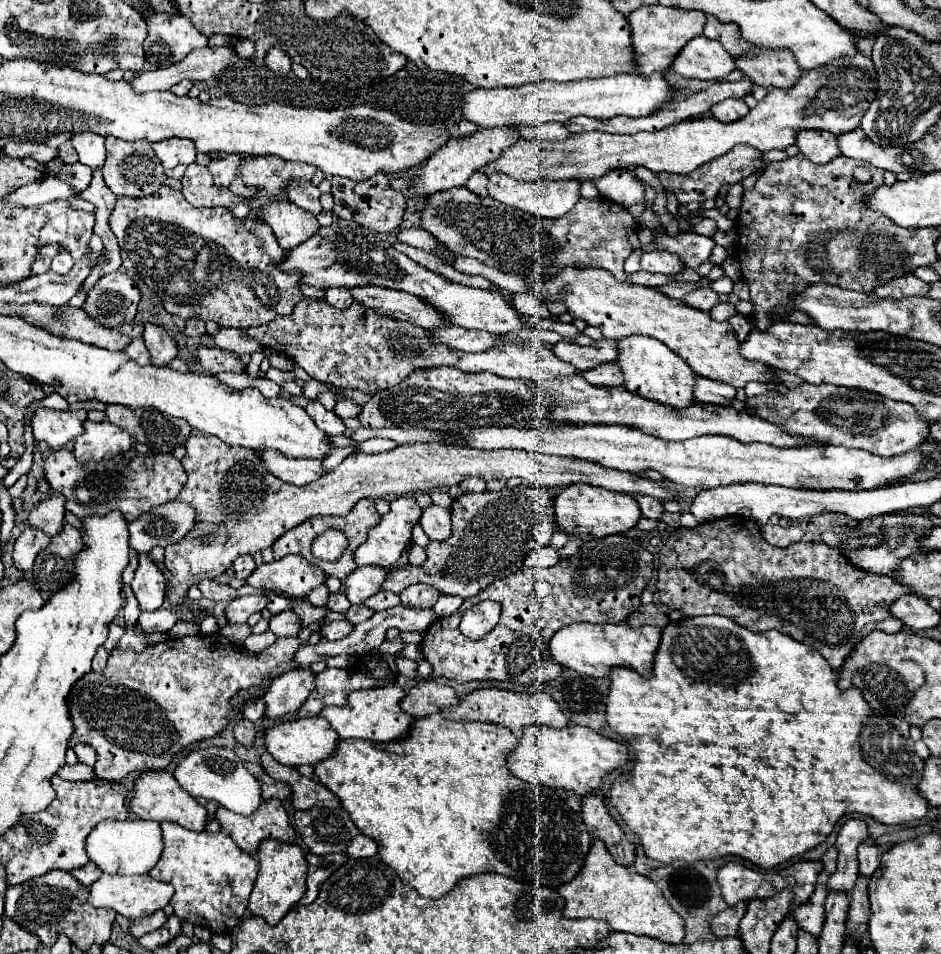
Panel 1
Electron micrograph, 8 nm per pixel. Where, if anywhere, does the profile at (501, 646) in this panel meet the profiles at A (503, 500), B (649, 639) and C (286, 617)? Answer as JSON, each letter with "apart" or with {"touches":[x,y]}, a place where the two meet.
{"A":{"touches":[493,582]},"B":{"touches":[571,624]},"C":"apart"}

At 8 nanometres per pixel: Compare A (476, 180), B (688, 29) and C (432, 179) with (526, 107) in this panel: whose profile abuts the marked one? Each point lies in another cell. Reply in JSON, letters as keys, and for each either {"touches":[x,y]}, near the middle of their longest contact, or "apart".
{"A":"apart","B":{"touches":[650,74]},"C":{"touches":[497,126]}}

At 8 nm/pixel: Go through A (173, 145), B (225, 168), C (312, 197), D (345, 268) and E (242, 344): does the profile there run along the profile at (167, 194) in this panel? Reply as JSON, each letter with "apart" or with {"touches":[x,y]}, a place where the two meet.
{"A":"apart","B":"apart","C":"apart","D":{"touches":[288,272]},"E":{"touches":[232,327]}}

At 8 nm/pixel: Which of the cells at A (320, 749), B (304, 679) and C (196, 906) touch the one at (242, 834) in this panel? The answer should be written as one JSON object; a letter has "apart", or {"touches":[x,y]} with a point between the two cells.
{"A":"apart","B":"apart","C":{"touches":[237,844]}}

